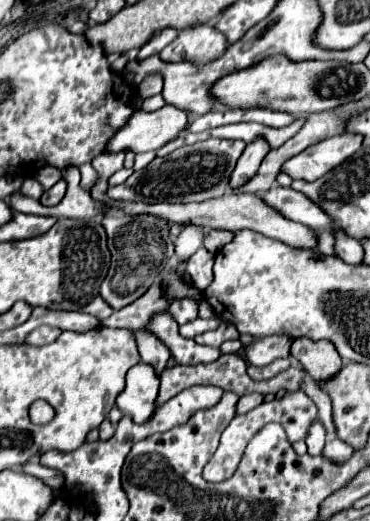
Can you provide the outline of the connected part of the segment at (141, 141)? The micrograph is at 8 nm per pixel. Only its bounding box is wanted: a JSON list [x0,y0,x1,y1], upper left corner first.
[105,105,187,153]

